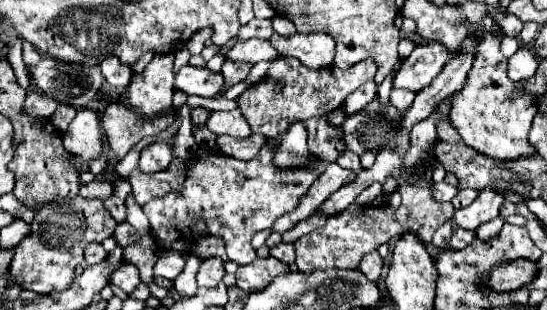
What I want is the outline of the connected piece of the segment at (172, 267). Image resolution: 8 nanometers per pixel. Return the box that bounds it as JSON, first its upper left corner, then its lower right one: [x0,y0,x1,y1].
[154,253,186,279]

